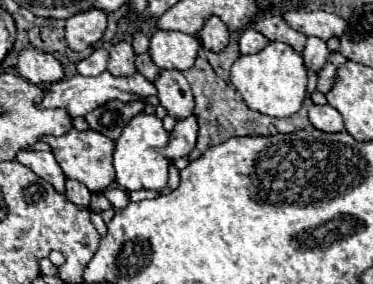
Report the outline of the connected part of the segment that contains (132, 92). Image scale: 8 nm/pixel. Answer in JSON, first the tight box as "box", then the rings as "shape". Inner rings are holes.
{"box":[39,71,157,117],"shape":[[[105,71],[97,77],[75,75],[73,79],[51,83],[49,93],[45,95],[45,99],[39,107],[65,107],[65,109],[69,109],[71,117],[81,117],[81,115],[85,115],[85,113],[89,113],[89,111],[93,111],[93,109],[97,109],[97,107],[113,101],[113,99],[129,103],[129,101],[137,101],[137,99],[147,99],[155,93],[157,93],[155,85],[149,79],[145,79],[139,71],[133,75],[127,75],[127,77],[113,77],[111,73]]]}

